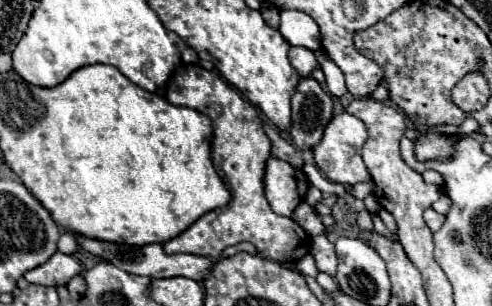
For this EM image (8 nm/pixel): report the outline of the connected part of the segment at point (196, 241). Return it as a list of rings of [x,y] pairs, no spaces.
[[[179,65],[167,83],[165,99],[171,105],[185,105],[203,115],[207,115],[213,123],[213,139],[211,139],[211,159],[220,173],[226,186],[231,191],[231,203],[205,213],[197,219],[189,229],[181,235],[163,243],[165,253],[193,253],[217,259],[221,251],[229,245],[237,245],[241,241],[249,241],[255,249],[273,261],[299,261],[309,253],[311,237],[305,233],[301,225],[297,225],[289,217],[281,217],[271,211],[265,195],[263,195],[263,175],[265,161],[271,155],[271,141],[261,129],[261,119],[255,107],[245,101],[221,75],[215,71],[207,71],[199,65]]]

